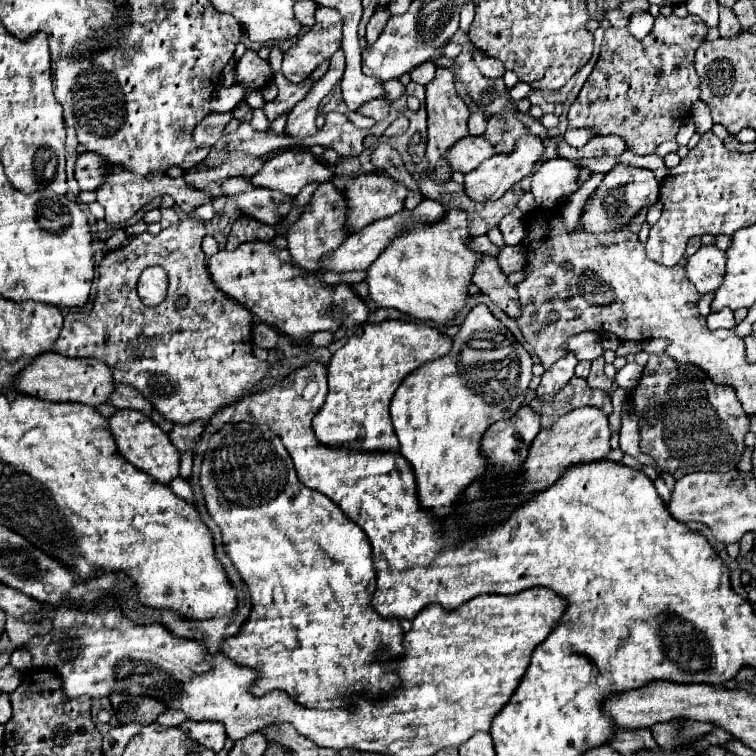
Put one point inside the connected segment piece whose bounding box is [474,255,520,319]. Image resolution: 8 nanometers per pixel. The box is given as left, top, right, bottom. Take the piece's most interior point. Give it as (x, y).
(488, 278)

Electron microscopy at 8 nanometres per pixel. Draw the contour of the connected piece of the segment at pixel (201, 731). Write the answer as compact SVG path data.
M186 721L182 729L188 729L196 741L200 741L204 747L212 749L214 753L222 751L226 743L226 729L220 723L206 723L206 721Z

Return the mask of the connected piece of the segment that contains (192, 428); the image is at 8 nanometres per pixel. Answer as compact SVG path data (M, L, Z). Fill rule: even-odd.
M194 421L190 425L174 425L174 429L170 433L170 441L176 445L176 449L180 453L186 453L186 451L194 449L194 443L200 439L202 433L204 433L202 421Z

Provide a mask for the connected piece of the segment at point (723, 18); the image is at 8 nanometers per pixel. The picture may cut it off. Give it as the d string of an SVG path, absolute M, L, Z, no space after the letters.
M720 7L720 25L718 25L720 37L736 37L742 33L742 27L736 19L736 15L730 9Z

